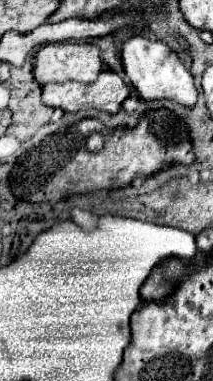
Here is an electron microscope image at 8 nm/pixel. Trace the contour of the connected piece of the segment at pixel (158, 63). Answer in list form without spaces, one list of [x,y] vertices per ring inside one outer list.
[[[143,35],[129,37],[121,49],[121,61],[127,77],[131,79],[141,99],[175,99],[177,103],[187,107],[195,105],[197,89],[193,85],[193,77],[187,71],[185,63],[177,57],[177,53],[163,41],[149,39]]]

